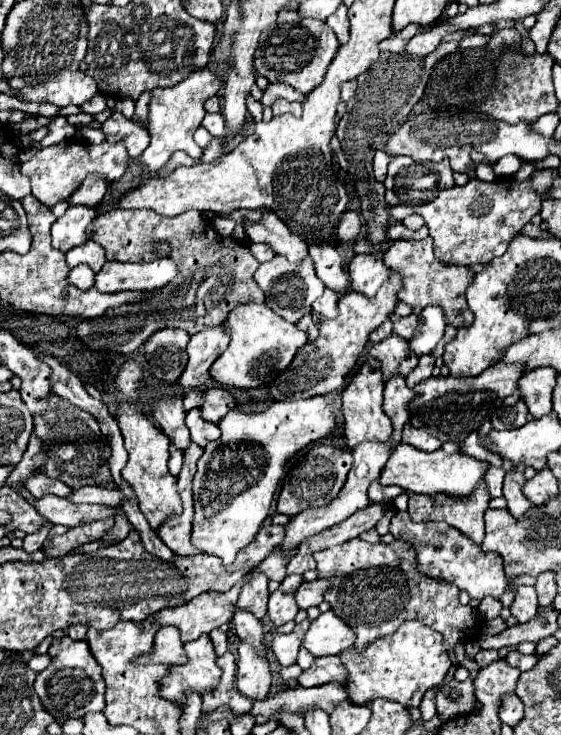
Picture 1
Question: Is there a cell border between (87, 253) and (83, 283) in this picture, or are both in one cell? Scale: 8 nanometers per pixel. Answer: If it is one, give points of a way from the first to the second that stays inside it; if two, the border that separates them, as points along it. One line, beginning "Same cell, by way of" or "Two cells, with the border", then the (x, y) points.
Two cells, with the border (71, 269), (82, 264), (87, 264), (95, 273)

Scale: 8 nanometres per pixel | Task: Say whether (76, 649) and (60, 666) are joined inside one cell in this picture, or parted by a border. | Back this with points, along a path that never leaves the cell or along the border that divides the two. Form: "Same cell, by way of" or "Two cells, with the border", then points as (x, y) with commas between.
Same cell, by way of (68, 658)

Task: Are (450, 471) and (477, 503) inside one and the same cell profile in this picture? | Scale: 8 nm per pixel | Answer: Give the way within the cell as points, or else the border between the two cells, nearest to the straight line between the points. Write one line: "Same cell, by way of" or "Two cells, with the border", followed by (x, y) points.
Two cells, with the border (410, 493), (426, 496), (447, 494), (447, 496), (452, 498), (469, 498), (474, 493), (476, 486), (483, 481)

